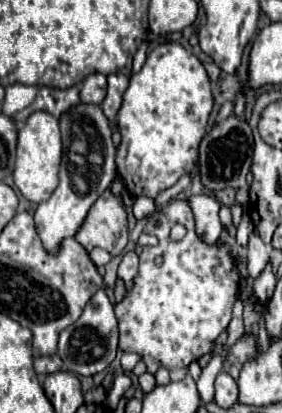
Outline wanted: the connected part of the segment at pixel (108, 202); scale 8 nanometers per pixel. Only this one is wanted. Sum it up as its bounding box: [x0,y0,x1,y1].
[75,189,127,255]

